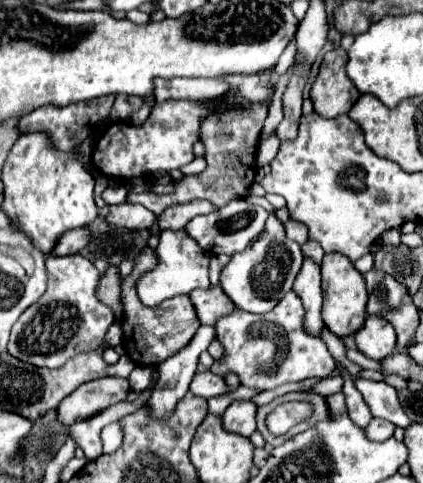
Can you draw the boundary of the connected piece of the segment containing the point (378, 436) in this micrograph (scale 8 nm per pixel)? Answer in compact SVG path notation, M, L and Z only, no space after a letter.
M373 418L367 426L365 426L365 434L369 440L373 442L381 442L381 440L387 440L393 436L393 430L395 430L395 424L387 422L387 420L381 420L381 418Z

